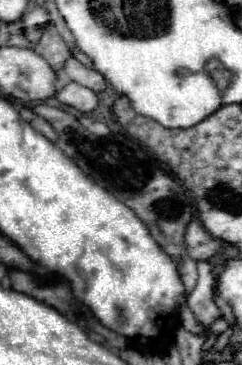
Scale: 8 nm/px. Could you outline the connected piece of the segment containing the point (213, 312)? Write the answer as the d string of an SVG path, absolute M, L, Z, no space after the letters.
M198 262L198 276L198 284L194 292L186 298L186 304L194 312L200 326L210 326L216 316L222 316L220 308L214 304L216 280L212 276L212 266L208 262Z

